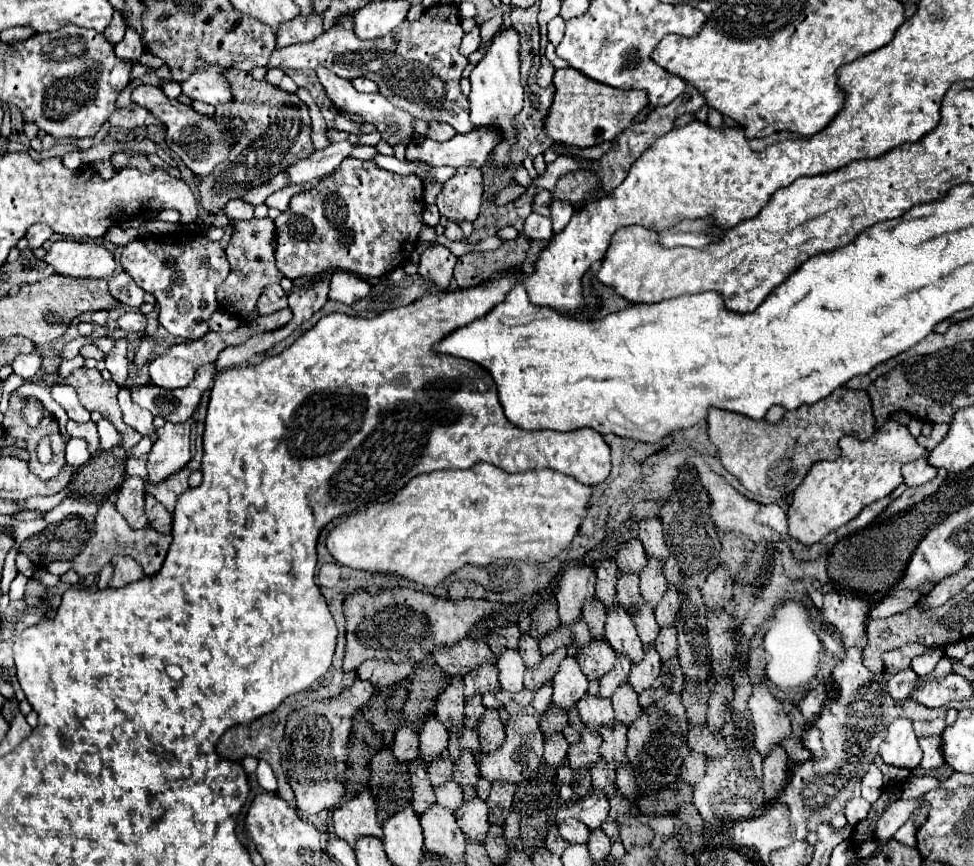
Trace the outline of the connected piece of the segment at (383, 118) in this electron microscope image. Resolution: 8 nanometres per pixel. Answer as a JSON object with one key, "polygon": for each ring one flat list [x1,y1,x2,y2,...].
{"polygon":[[319,67,317,71,317,79,319,83,325,87,327,91,327,97,337,105,337,109,341,109,343,113,353,113,353,115,359,115,365,123,375,123,377,125,377,131,383,135,383,141,395,145,399,141,403,141,405,137,413,135,415,131,411,129,411,121,413,117,403,111,403,109,397,109,395,105,391,105,381,93,373,93,373,95,367,95,367,93,359,93,353,85,351,85,351,79,343,79,343,77,335,77,335,73]]}

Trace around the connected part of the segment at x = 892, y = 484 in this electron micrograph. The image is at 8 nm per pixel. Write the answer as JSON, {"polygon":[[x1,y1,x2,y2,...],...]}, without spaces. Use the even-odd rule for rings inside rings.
{"polygon":[[887,421,869,439,845,435,839,441,839,447,841,457,837,461,819,461,809,469,789,505,791,537,799,539,803,545,819,543,829,531,835,531,857,517,863,507,891,495,893,489,901,485,901,465,927,453,909,429,897,421]]}

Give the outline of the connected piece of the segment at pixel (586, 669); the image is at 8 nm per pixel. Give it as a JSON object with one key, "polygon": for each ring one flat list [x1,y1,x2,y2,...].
{"polygon":[[591,639,587,649,579,649,577,661,587,679,601,679,613,667,615,651,611,645,607,645,605,639]]}

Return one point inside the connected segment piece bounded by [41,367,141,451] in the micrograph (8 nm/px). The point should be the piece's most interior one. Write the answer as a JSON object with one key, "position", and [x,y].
{"position":[94,394]}

